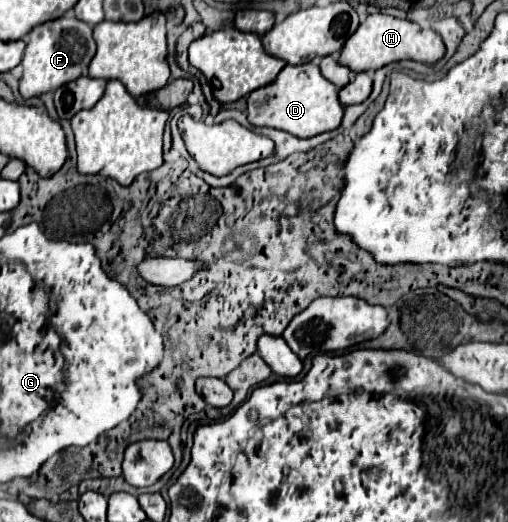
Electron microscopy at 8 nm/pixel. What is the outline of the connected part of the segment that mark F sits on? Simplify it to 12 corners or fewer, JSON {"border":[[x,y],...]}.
{"border":[[63,16],[29,34],[19,92],[79,78],[95,56],[89,24]]}

